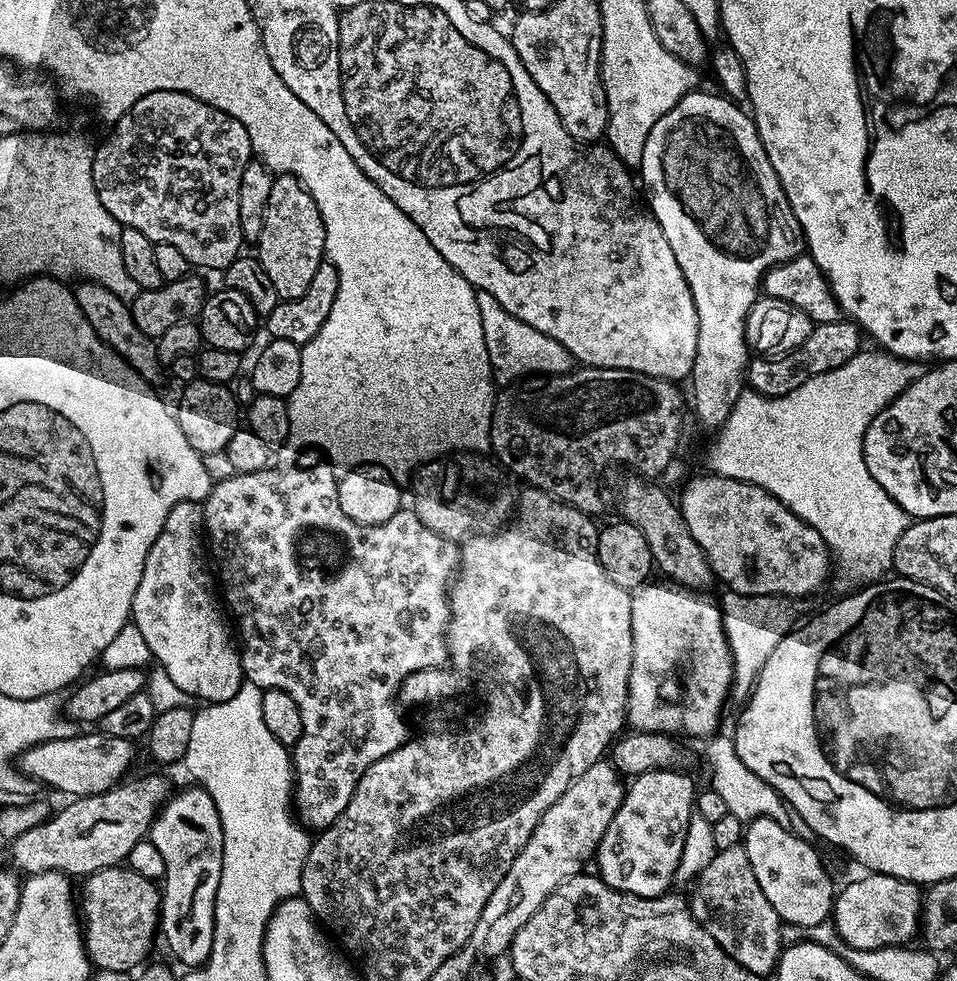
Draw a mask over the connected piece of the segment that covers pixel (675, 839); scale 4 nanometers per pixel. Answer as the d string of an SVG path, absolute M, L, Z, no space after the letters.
M684 770L643 772L627 785L622 806L618 814L614 814L594 857L595 871L614 890L635 896L663 896L671 889L668 887L673 887L698 791L697 785L692 785L692 780L686 773Z

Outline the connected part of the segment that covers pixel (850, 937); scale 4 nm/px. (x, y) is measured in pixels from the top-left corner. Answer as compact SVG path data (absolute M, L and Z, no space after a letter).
M868 872L861 880L852 880L844 889L837 891L832 905L831 923L836 935L850 948L858 950L874 950L885 946L904 946L909 943L912 935L922 928L922 888L902 878L894 878L890 874Z

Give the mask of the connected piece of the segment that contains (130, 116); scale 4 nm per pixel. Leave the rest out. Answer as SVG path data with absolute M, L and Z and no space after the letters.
M158 90L154 94L146 94L146 98L138 98L138 102L134 102L134 106L130 106L130 110L126 110L126 114L122 114L115 120L111 128L112 133L101 144L97 143L92 153L94 190L98 194L98 198L102 198L102 206L106 206L106 210L121 226L142 230L142 234L146 234L146 238L150 238L153 244L178 246L178 250L182 250L182 254L186 254L189 265L196 267L197 264L200 268L217 268L217 270L228 268L230 262L234 262L242 252L242 248L240 248L242 237L238 222L238 186L242 183L242 170L246 170L248 161L254 156L250 134L246 134L246 126L242 126L242 122L238 122L238 118L230 118L230 114L226 114L190 94L178 90Z

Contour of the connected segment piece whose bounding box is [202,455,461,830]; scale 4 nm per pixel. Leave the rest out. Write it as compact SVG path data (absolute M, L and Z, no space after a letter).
M316 456L302 457L301 468L269 466L263 468L261 472L228 474L225 480L217 479L213 483L210 494L202 501L202 507L210 556L211 559L212 556L216 559L216 564L220 567L218 584L222 589L222 600L238 629L238 640L242 645L240 665L244 668L244 679L253 689L286 690L286 694L290 694L290 698L298 702L298 710L302 710L302 738L298 738L298 742L290 748L294 769L294 812L299 823L312 830L323 830L336 821L342 810L346 810L353 788L358 786L362 774L366 774L371 764L378 762L378 758L386 758L386 754L398 750L398 746L404 743L406 739L404 720L400 717L401 709L398 707L398 693L402 682L412 672L427 668L443 668L449 663L448 593L450 581L460 567L461 545L455 540L447 540L440 534L434 534L434 530L430 530L430 526L426 526L426 522L422 522L422 518L418 518L418 514L411 510L405 512L397 510L386 518L386 522L378 526L366 526L346 518L340 505L337 473L332 473L334 468L331 463L320 464L321 457Z

